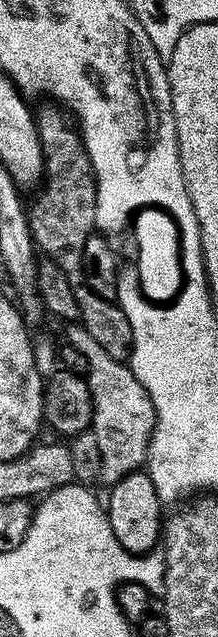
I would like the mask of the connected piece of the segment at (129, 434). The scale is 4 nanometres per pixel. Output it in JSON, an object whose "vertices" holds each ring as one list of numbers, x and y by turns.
{"vertices":[[81,323,69,326,65,340,88,359,88,371,84,375,94,400,92,431,96,435,100,477,107,486,114,485,124,475,139,472,146,464,146,452,154,434,154,404,148,391,140,384,137,375,126,361,117,361,84,331]]}

